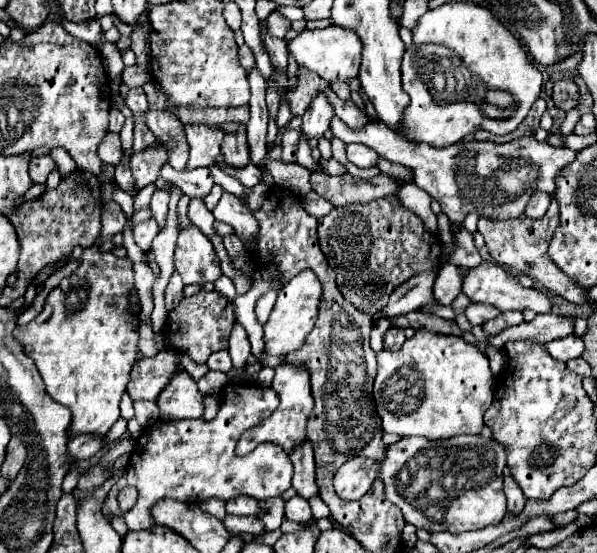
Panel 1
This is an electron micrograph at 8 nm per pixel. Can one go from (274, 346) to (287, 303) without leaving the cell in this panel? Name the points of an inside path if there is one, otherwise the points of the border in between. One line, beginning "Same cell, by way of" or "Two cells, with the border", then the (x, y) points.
Same cell, by way of (285, 326)

